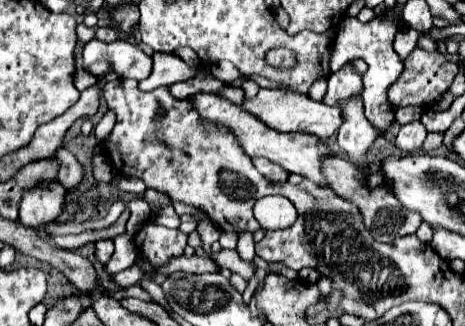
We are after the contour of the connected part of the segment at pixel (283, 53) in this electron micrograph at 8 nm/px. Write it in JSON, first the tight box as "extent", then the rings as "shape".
{"extent":[266,48,296,68],"shape":[[[274,48],[266,54],[266,60],[268,64],[278,66],[278,68],[290,68],[296,62],[296,54],[288,48]]]}

